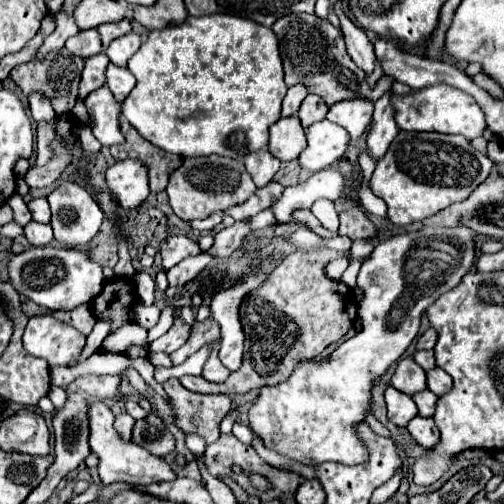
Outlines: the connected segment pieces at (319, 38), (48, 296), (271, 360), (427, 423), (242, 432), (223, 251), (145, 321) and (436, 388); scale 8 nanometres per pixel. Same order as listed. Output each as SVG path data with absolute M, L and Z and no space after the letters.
M307 13L285 15L285 17L277 19L271 29L275 31L275 35L279 37L279 43L281 43L281 59L283 59L287 87L297 85L297 83L307 85L309 93L323 97L329 107L339 101L345 101L345 99L367 99L373 103L383 93L387 93L395 81L393 77L383 75L375 83L375 87L369 87L365 71L361 71L353 63L353 59L349 57L349 53L345 49L343 33L337 27L333 27L331 23L323 23L323 19L319 19L315 15L307 15Z
M53 245L31 247L29 251L13 255L9 261L9 277L17 293L27 295L33 303L43 305L51 311L71 311L79 305L89 303L101 293L101 287L105 283L101 267L83 251Z
M297 250L287 255L263 285L243 297L239 305L239 321L245 333L245 357L239 373L231 373L225 383L209 383L203 377L181 377L181 383L195 393L245 395L251 389L287 381L303 357L319 357L329 345L341 341L355 325L357 299L345 283L325 275L327 263L337 257L351 259L351 253Z
M419 415L409 421L407 431L425 449L431 449L431 445L435 445L435 441L439 439L439 431L437 431L435 423L431 419L423 419Z
M235 423L235 425L233 425L233 435L235 435L241 443L249 443L249 445L251 445L251 441L253 441L253 431L251 431L251 427L241 425L241 423Z
M239 221L235 223L233 227L227 227L227 229L221 229L217 235L215 235L215 245L209 249L209 253L213 257L229 257L237 245L251 233L251 227L247 221Z
M135 305L135 311L137 311L137 325L149 329L151 325L155 325L155 321L159 319L159 309L155 305Z
M439 367L427 371L427 375L429 375L429 377L427 377L427 385L429 385L429 389L431 389L437 397L445 395L445 393L453 387L453 379L451 379L451 375L445 373L445 371L439 369Z

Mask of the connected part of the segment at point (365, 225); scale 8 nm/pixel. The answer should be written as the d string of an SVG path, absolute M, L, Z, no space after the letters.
M347 209L347 211L339 213L339 231L337 233L351 237L355 241L355 239L375 237L377 229L361 209Z

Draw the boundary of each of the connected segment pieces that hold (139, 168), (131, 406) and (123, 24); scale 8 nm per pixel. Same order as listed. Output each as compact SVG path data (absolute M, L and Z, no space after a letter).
M125 159L113 163L105 171L105 177L107 177L109 191L117 197L117 201L125 209L139 207L149 195L147 167L137 159Z
M125 401L125 409L127 409L127 413L133 417L133 419L143 419L143 417L147 417L149 413L153 413L153 411L145 411L139 403L135 403L135 401Z
M121 19L119 23L105 23L99 27L101 39L103 39L103 47L107 47L113 39L131 33L131 21L129 19Z

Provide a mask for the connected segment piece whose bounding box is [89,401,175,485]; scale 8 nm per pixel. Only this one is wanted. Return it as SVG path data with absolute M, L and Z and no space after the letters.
M91 403L91 411L89 411L89 425L91 425L91 435L89 435L89 445L91 451L99 457L99 479L101 483L115 483L115 481L127 481L127 483L157 483L157 481L171 481L175 479L173 469L169 467L169 463L163 457L157 457L153 453L149 453L147 449L125 441L113 427L113 413L105 403Z

